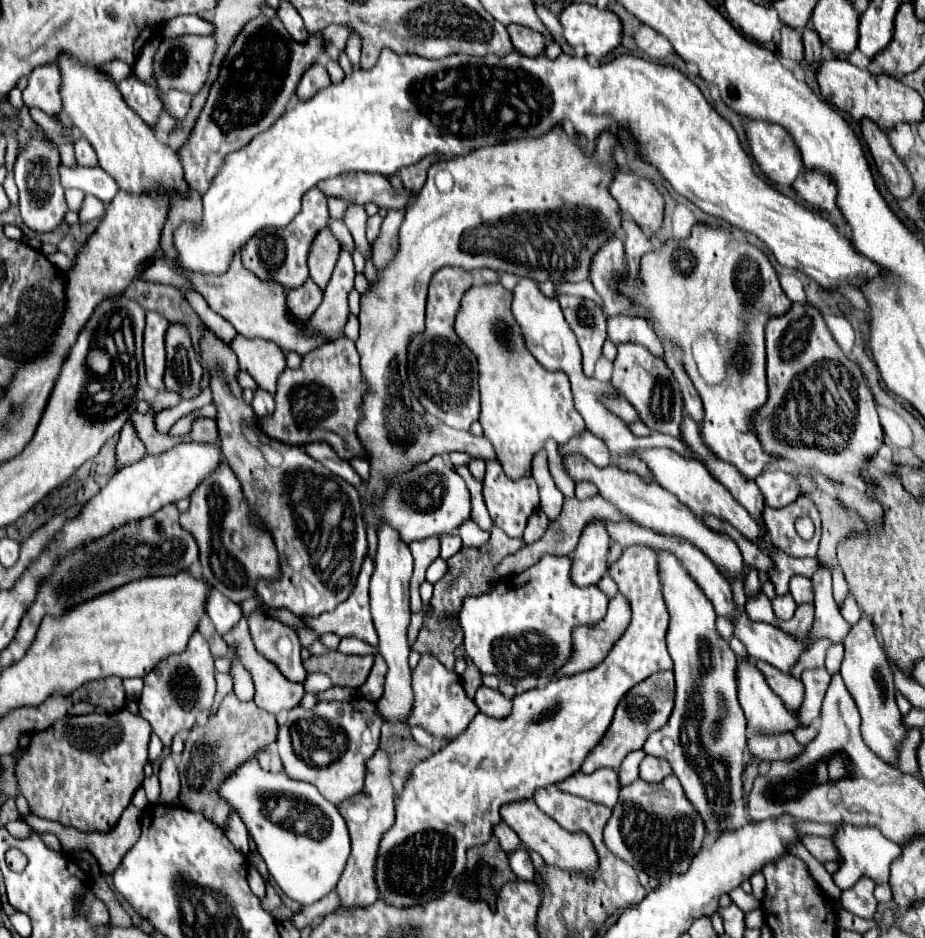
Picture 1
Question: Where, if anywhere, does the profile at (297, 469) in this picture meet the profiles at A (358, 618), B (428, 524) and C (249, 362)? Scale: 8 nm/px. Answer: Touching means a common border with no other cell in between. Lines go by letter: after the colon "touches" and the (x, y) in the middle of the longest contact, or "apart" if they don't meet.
A: touches (346, 598)
B: touches (363, 515)
C: touches (234, 355)

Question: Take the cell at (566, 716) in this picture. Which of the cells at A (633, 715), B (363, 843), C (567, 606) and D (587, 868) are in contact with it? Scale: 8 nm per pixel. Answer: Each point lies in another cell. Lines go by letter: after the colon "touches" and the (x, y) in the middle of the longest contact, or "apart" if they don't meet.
A: touches (615, 709)
B: touches (379, 848)
C: touches (540, 686)
D: touches (508, 804)

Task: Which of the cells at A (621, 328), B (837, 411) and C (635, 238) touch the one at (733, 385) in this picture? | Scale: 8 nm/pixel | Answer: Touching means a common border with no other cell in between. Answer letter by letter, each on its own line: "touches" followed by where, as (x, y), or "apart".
A: touches (650, 325)
B: touches (766, 385)
C: touches (641, 259)

